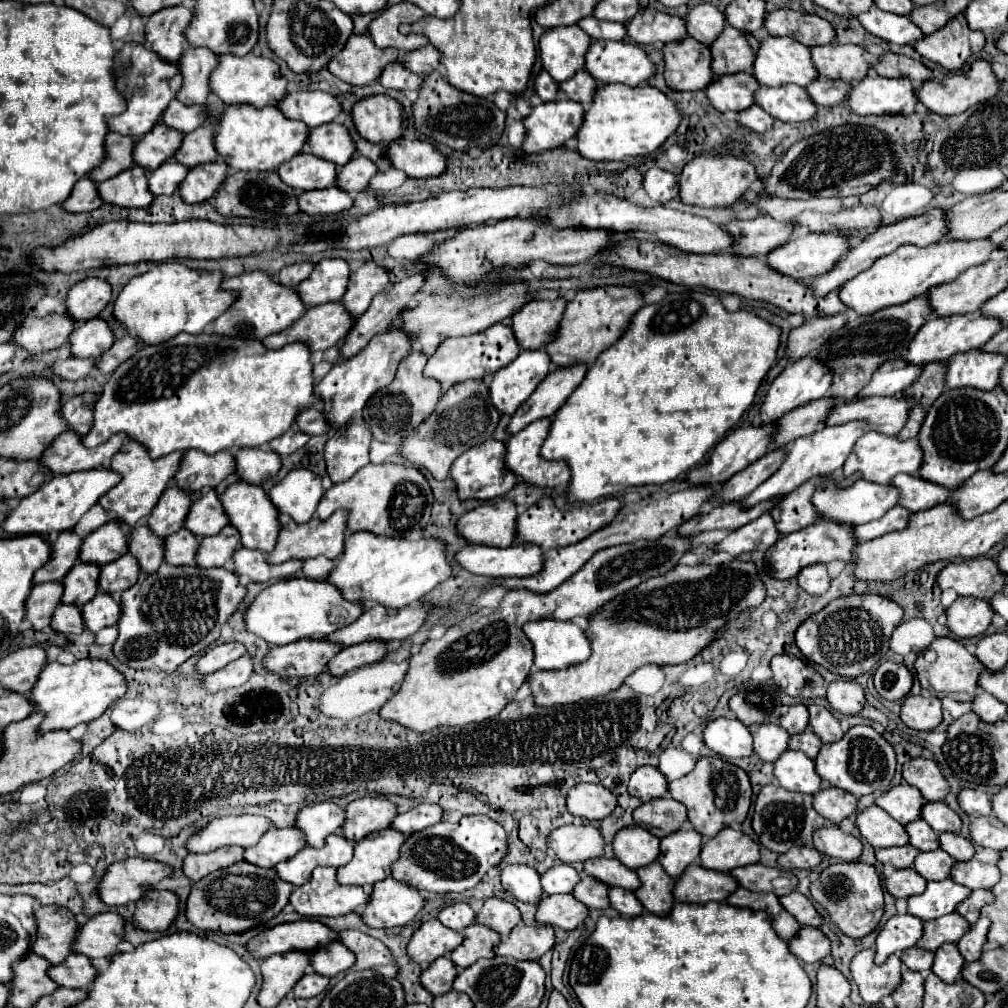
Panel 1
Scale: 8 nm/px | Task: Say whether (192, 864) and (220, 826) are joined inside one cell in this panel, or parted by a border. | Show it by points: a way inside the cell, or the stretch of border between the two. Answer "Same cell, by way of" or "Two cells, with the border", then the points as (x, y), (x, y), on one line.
Two cells, with the border (190, 853), (205, 854), (210, 853), (211, 851), (216, 851), (217, 849), (222, 849), (226, 846), (241, 846), (244, 848)

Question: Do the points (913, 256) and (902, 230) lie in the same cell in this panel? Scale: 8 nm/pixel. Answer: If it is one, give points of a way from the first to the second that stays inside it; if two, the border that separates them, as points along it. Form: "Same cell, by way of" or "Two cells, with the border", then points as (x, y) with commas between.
Two cells, with the border (884, 257), (903, 245), (911, 244), (917, 245), (917, 247), (927, 247), (927, 245), (932, 245), (937, 241)

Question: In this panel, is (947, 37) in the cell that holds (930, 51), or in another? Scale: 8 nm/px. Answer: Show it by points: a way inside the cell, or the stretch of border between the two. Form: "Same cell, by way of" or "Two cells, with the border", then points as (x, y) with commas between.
Same cell, by way of (947, 53)

